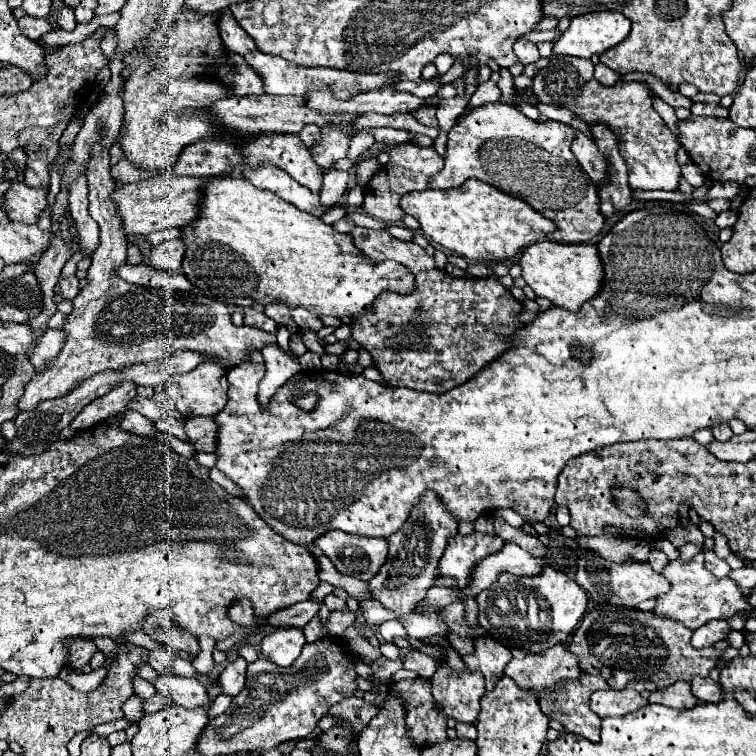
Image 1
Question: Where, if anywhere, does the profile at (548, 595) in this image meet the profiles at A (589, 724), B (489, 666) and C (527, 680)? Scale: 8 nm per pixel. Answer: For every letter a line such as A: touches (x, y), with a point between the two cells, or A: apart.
A: apart
B: touches (498, 640)
C: touches (547, 648)

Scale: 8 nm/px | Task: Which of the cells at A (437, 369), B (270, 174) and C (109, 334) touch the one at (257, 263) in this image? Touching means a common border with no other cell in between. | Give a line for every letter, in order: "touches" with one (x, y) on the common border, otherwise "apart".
A: touches (381, 260)
B: touches (280, 197)
C: touches (213, 296)

